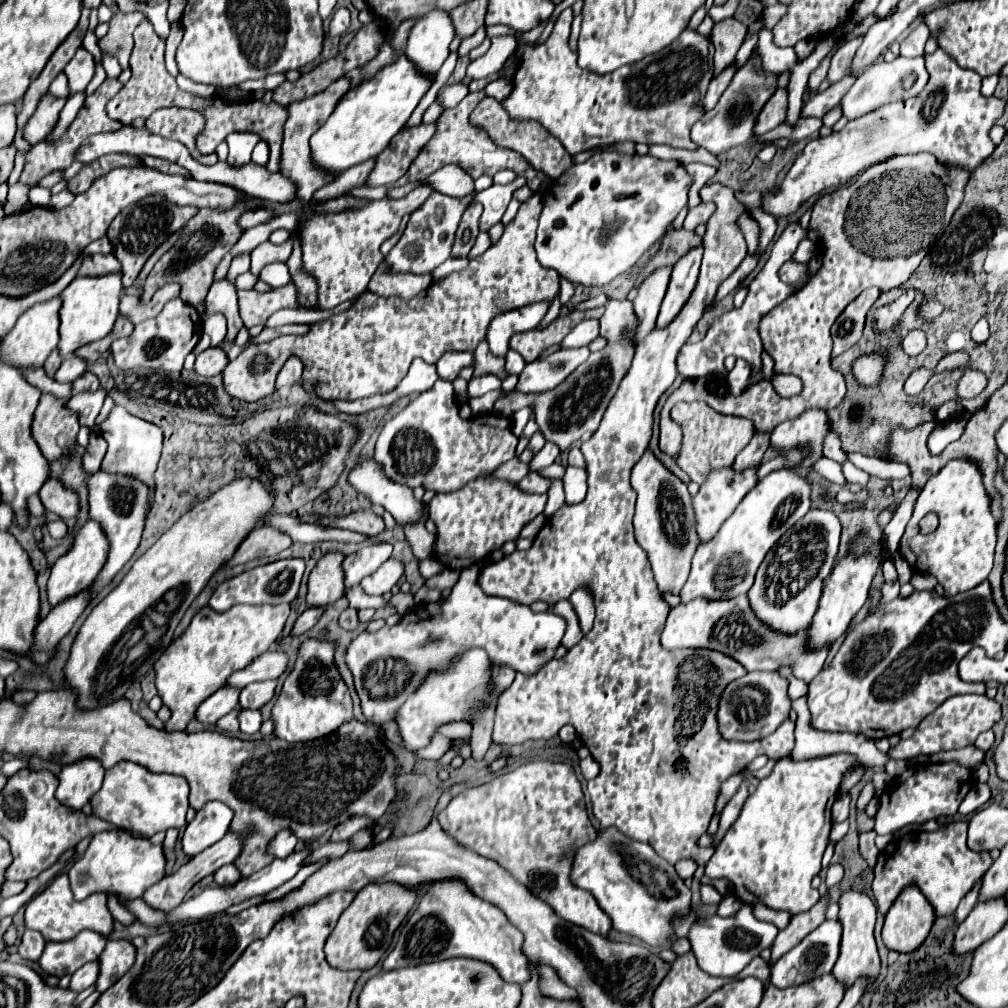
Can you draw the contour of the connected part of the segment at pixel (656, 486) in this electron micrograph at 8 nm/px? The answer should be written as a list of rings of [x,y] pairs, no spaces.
[[[646,450],[632,468],[632,488],[638,494],[638,506],[634,514],[636,542],[642,546],[652,564],[652,572],[660,592],[678,594],[688,578],[690,560],[698,546],[698,536],[694,530],[694,510],[686,484],[672,476],[662,466],[662,462],[658,462],[654,454]]]

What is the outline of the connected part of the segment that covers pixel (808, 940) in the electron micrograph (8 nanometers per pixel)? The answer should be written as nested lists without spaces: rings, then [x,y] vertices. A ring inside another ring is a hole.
[[[838,920],[822,922],[814,932],[810,932],[798,946],[794,946],[786,956],[782,956],[774,964],[774,978],[772,984],[778,988],[788,988],[792,984],[802,984],[806,980],[812,980],[816,976],[832,972],[832,966],[838,958],[838,948],[840,948],[840,936],[842,936],[842,926]]]

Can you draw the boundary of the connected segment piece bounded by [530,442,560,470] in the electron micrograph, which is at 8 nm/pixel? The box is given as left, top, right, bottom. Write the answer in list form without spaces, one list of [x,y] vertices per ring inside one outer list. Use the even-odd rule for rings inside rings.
[[[548,442],[548,444],[534,456],[534,460],[530,462],[530,470],[538,470],[538,468],[544,468],[544,466],[554,464],[554,460],[558,458],[558,454],[560,454],[558,446],[552,444],[552,442]]]

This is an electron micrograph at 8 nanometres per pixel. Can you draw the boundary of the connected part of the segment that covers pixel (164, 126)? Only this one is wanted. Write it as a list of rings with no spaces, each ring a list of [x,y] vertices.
[[[162,108],[162,110],[156,110],[146,120],[146,128],[152,128],[152,134],[158,134],[162,138],[174,138],[174,140],[182,142],[190,150],[190,156],[194,160],[198,160],[200,164],[212,166],[212,164],[218,162],[216,154],[206,154],[204,156],[194,146],[196,136],[204,128],[204,118],[196,110],[184,110],[184,108]]]

